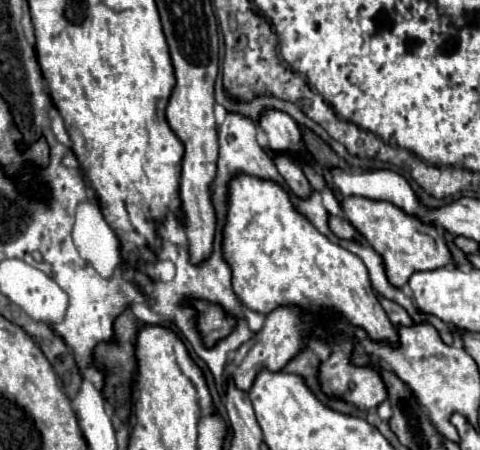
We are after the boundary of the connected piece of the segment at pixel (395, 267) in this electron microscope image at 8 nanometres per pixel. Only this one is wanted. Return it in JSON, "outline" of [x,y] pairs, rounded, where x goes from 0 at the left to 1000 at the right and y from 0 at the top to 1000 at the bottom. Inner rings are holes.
{"outline":[[[723,438],[710,451],[723,491],[769,536],[769,544],[798,571],[798,593],[806,598],[806,620],[815,633],[835,642],[852,616],[869,602],[898,602],[944,584],[931,536],[919,527],[906,500],[881,496],[865,478],[848,478],[840,464],[810,447],[777,447],[760,438]],[[919,527],[919,544],[915,544]]]}

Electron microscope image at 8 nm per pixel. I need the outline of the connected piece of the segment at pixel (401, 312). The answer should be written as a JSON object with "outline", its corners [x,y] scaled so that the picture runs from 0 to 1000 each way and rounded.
{"outline":[[[794,664],[794,678],[798,678],[798,687],[810,700],[819,722],[865,722],[860,709],[852,704],[852,696],[835,678],[827,678],[819,669],[806,669],[806,664]]]}

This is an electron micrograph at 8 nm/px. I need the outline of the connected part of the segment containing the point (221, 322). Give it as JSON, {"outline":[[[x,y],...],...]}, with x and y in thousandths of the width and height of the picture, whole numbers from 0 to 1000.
{"outline":[[[406,669],[406,682],[415,691],[415,736],[431,767],[444,767],[448,758],[465,753],[490,727],[490,713],[473,696],[465,696],[456,678],[431,669]]]}

